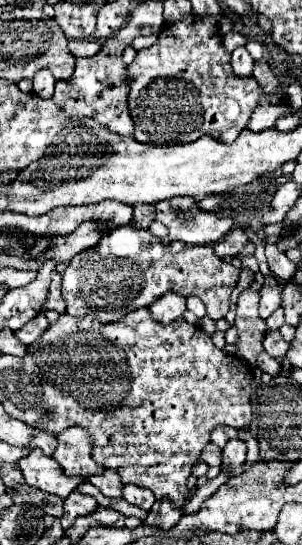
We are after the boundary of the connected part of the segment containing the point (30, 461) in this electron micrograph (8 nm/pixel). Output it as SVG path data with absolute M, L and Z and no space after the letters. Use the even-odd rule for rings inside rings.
M31 450L29 456L21 458L19 468L29 486L35 486L43 492L57 494L61 498L67 498L81 482L81 478L65 476L57 460L41 454L41 450Z

